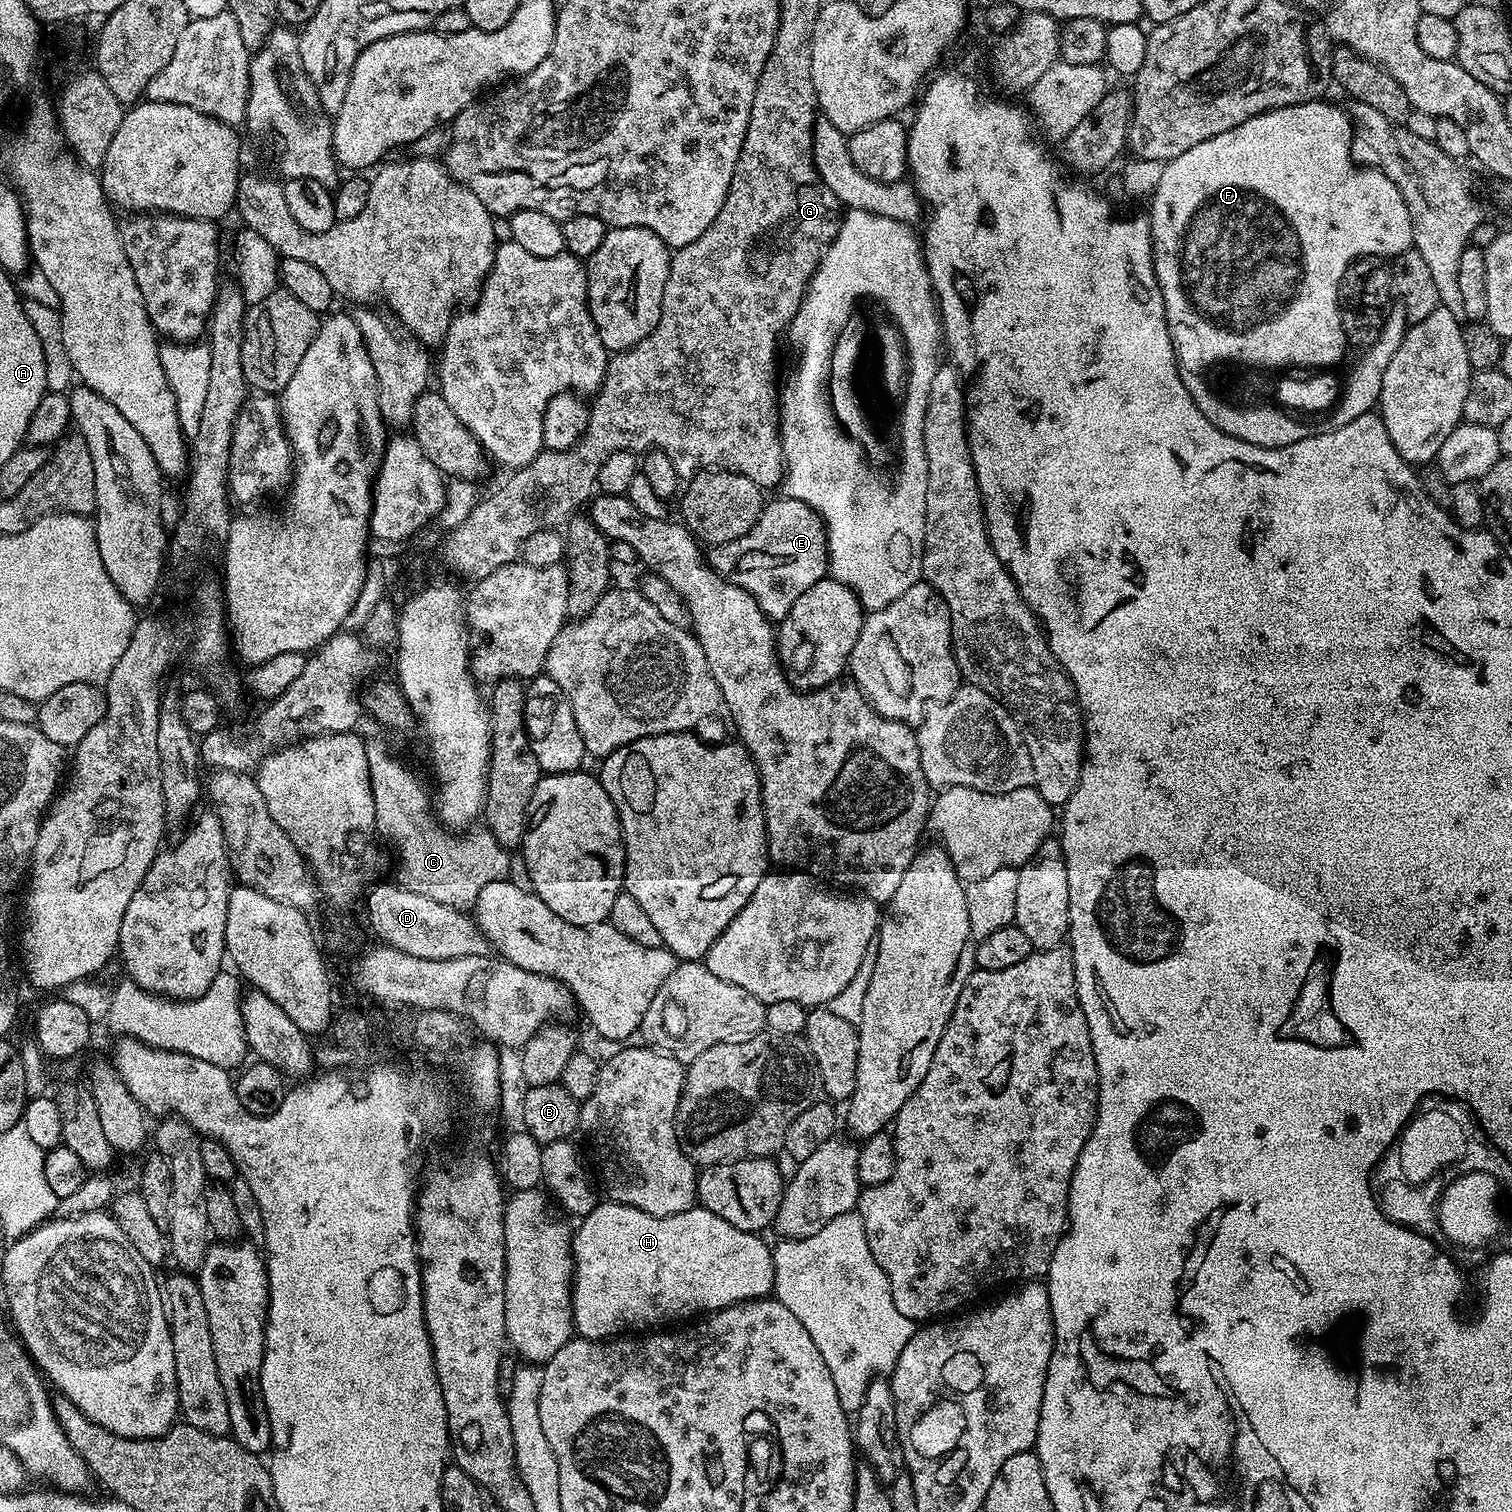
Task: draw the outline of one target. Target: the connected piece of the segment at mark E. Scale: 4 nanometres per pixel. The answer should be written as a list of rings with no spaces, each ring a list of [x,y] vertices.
[[[779,499],[765,503],[758,522],[741,538],[713,545],[706,556],[720,576],[750,593],[774,622],[784,620],[794,602],[828,572],[828,542],[821,517],[800,499]]]

